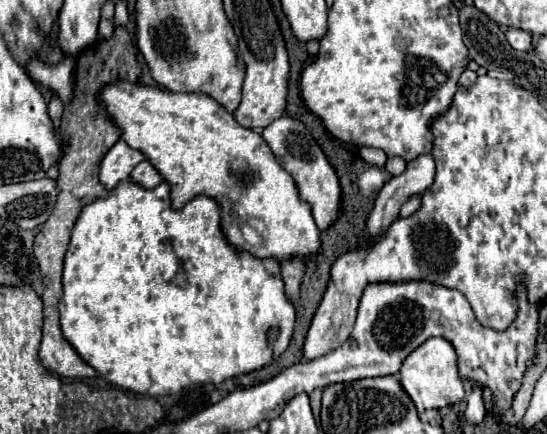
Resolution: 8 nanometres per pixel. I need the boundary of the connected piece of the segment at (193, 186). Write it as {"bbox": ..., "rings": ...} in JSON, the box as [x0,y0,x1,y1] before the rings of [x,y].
{"bbox":[98,80,320,262],"rings":[[[120,80],[116,84],[106,84],[98,94],[98,102],[104,106],[106,116],[120,128],[122,140],[130,148],[140,150],[170,184],[174,208],[182,208],[198,194],[218,200],[222,206],[222,230],[230,244],[238,250],[248,250],[258,258],[274,256],[278,262],[284,262],[284,256],[292,256],[292,252],[304,252],[304,258],[318,252],[320,230],[308,212],[308,204],[296,196],[296,184],[292,176],[272,156],[264,138],[254,130],[234,126],[234,114],[224,110],[214,98],[208,94],[170,92],[142,82],[132,84]]]}

